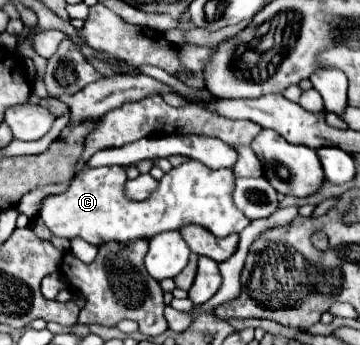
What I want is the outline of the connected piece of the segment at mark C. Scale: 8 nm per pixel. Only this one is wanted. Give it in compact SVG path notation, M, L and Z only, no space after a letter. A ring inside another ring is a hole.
M190 159L188 163L168 171L160 179L158 189L143 201L128 201L124 197L124 183L124 167L86 167L80 175L72 177L66 193L44 199L40 219L52 231L52 235L64 239L80 237L96 247L110 241L132 243L138 239L150 239L162 231L178 231L190 223L202 225L218 237L226 237L230 233L240 233L250 223L242 211L234 209L232 169L212 171L200 161Z

